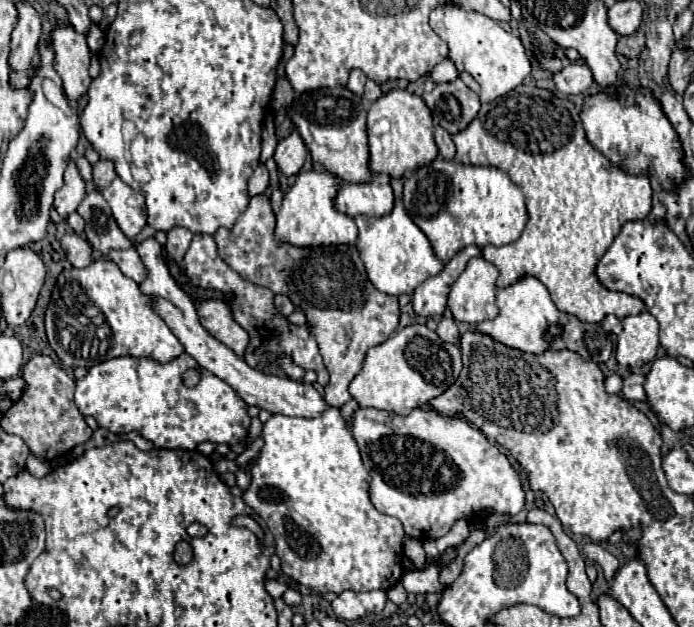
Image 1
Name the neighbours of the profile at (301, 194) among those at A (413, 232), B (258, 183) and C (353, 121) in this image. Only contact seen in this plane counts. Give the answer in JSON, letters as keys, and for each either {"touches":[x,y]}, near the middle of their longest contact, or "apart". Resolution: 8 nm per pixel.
{"A":{"touches":[357,230]},"B":"apart","C":{"touches":[333,174]}}

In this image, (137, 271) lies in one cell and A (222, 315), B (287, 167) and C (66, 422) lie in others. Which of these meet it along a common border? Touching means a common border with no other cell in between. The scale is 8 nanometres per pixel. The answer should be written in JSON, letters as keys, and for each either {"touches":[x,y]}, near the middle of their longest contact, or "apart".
{"A":"apart","B":"apart","C":"apart"}

